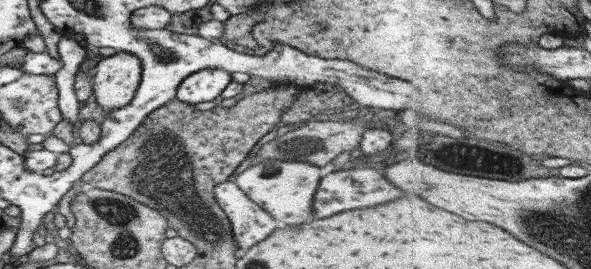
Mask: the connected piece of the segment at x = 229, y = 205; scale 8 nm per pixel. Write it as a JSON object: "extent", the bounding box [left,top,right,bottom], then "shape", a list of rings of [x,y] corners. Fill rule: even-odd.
{"extent":[214,180,275,251],"shape":[[[226,180],[217,185],[214,197],[231,222],[231,232],[239,251],[263,241],[275,229],[275,218],[257,206],[235,183]]]}

